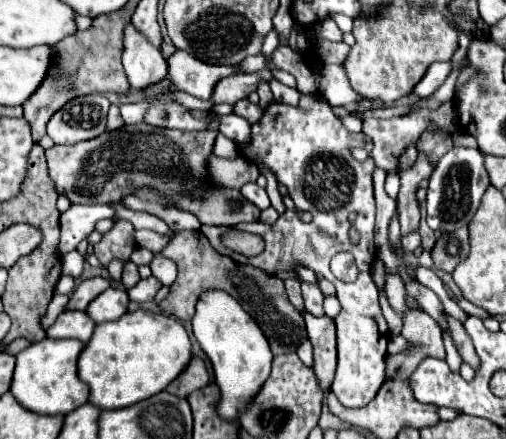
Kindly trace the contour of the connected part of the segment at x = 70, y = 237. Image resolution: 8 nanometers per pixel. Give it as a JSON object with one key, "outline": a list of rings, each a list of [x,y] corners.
{"outline":[[[90,204],[90,206],[70,206],[60,215],[60,242],[56,248],[58,256],[72,252],[82,240],[90,236],[96,222],[102,218],[114,218],[116,210],[112,204]]]}

